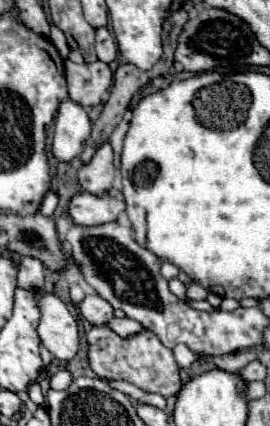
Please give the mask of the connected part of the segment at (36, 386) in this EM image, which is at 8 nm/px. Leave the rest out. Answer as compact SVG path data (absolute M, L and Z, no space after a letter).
M44 370L40 372L40 376L38 376L38 380L28 388L28 394L30 394L30 400L34 402L34 404L38 404L38 406L42 406L42 402L44 402L44 394L42 394L42 388L40 388L40 382L42 382L42 378L44 378Z

